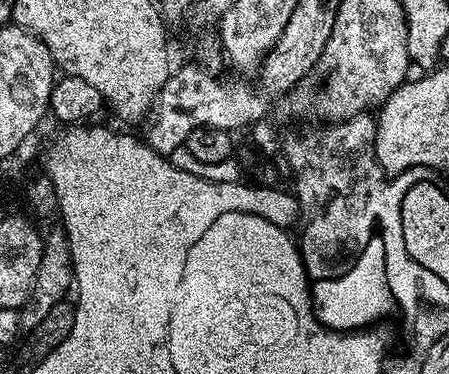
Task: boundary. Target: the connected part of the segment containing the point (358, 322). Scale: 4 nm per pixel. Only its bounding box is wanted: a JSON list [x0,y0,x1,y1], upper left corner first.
[310,244,394,331]

